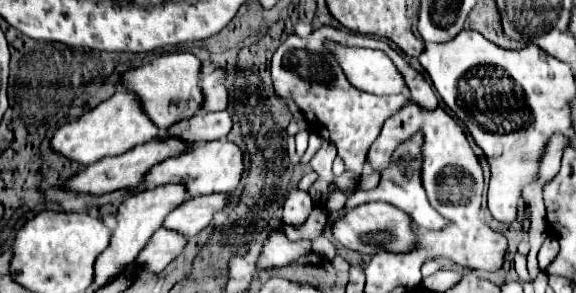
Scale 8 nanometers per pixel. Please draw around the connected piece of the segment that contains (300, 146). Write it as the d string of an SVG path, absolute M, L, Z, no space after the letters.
M309 128L305 131L300 131L295 135L296 153L298 156L301 157L306 152L311 133L312 131Z

